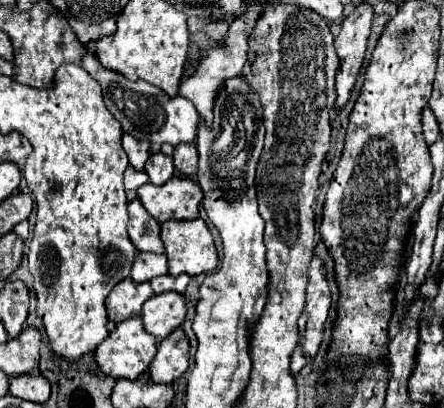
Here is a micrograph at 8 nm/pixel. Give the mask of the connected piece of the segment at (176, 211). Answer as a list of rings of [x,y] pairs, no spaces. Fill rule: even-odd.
[[[173,177],[163,185],[141,185],[137,195],[143,207],[159,223],[169,219],[195,219],[199,217],[199,203],[203,199],[201,187],[189,177]]]

